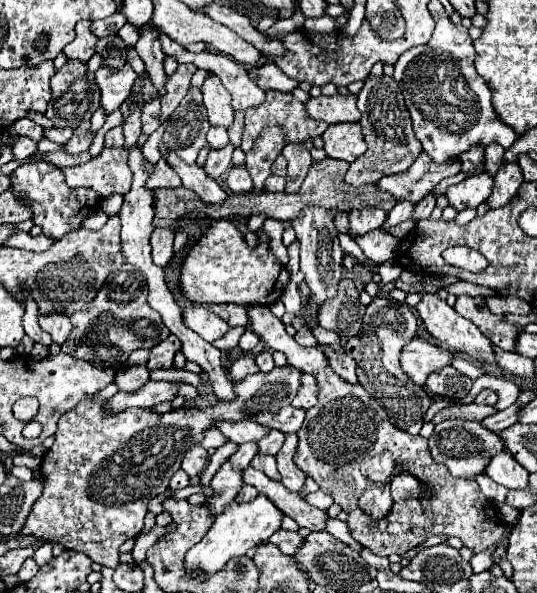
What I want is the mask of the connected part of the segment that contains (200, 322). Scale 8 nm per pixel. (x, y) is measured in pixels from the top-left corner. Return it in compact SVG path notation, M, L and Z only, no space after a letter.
M195 305L195 307L185 307L183 309L183 319L185 319L185 325L189 329L193 329L195 333L199 333L205 341L217 341L221 339L227 331L229 331L229 325L227 321L215 317L215 313L211 313L207 307L203 305Z

